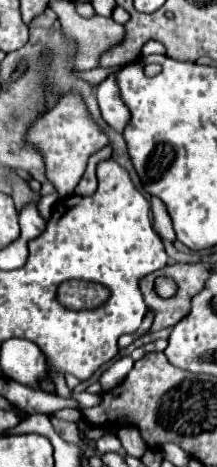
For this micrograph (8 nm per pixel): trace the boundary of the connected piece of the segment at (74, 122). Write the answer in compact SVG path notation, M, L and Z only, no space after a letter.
M80 93L64 95L50 113L34 119L26 129L26 137L28 139L24 143L42 155L46 179L54 185L60 197L70 197L74 193L80 177L84 175L88 157L108 143L108 135L92 119Z

